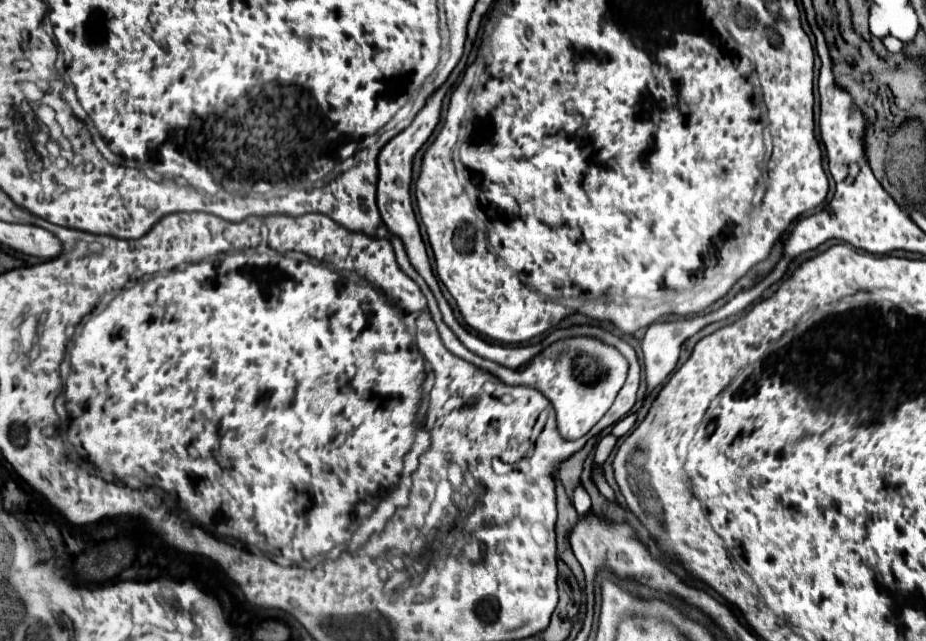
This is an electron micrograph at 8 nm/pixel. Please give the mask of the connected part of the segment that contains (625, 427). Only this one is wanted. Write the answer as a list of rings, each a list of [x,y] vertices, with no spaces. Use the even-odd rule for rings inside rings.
[[[635,411],[635,413],[629,413],[629,415],[623,417],[619,423],[615,423],[615,427],[613,427],[611,433],[613,433],[615,437],[623,437],[623,435],[635,425],[635,421],[637,421],[637,411]]]

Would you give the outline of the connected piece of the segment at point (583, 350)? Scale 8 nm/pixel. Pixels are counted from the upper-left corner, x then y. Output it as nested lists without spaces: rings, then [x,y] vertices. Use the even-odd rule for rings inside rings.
[[[393,239],[395,241],[395,255],[397,255],[397,263],[401,267],[401,271],[405,275],[409,275],[423,291],[423,295],[427,297],[427,303],[429,303],[429,311],[433,315],[433,321],[439,329],[439,335],[441,335],[441,341],[443,345],[457,357],[473,363],[475,367],[481,367],[483,371],[495,375],[497,379],[501,379],[503,383],[507,385],[523,385],[523,387],[533,387],[537,391],[541,391],[553,405],[555,413],[557,413],[557,427],[559,427],[559,433],[563,439],[579,439],[583,437],[585,433],[589,433],[589,429],[609,411],[609,407],[613,405],[619,389],[623,387],[625,383],[625,377],[627,377],[627,361],[625,357],[615,349],[615,347],[609,347],[597,339],[589,339],[589,337],[573,337],[573,339],[563,339],[563,341],[557,341],[553,343],[551,347],[547,347],[545,351],[541,351],[535,359],[531,359],[527,365],[519,367],[519,369],[507,369],[507,367],[501,367],[493,361],[487,361],[487,359],[481,359],[477,355],[473,355],[469,349],[465,349],[461,345],[461,341],[453,335],[453,331],[443,323],[441,319],[441,313],[439,313],[439,307],[437,307],[437,301],[433,297],[433,293],[429,291],[427,283],[421,279],[421,275],[411,267],[407,255],[405,255],[405,249],[403,245],[399,243],[399,239]],[[583,359],[591,361],[591,363],[599,363],[599,379],[591,381],[591,383],[585,383],[581,373],[577,373],[577,367],[583,363]]]

